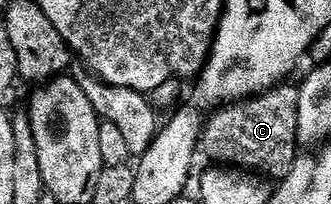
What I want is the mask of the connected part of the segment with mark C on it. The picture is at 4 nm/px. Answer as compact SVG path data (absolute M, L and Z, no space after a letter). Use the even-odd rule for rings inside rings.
M288 85L274 86L270 90L265 90L263 94L217 109L216 115L205 121L202 131L202 154L209 158L209 163L250 170L269 180L286 177L290 168L294 168L298 157L298 96L300 95L295 85Z

